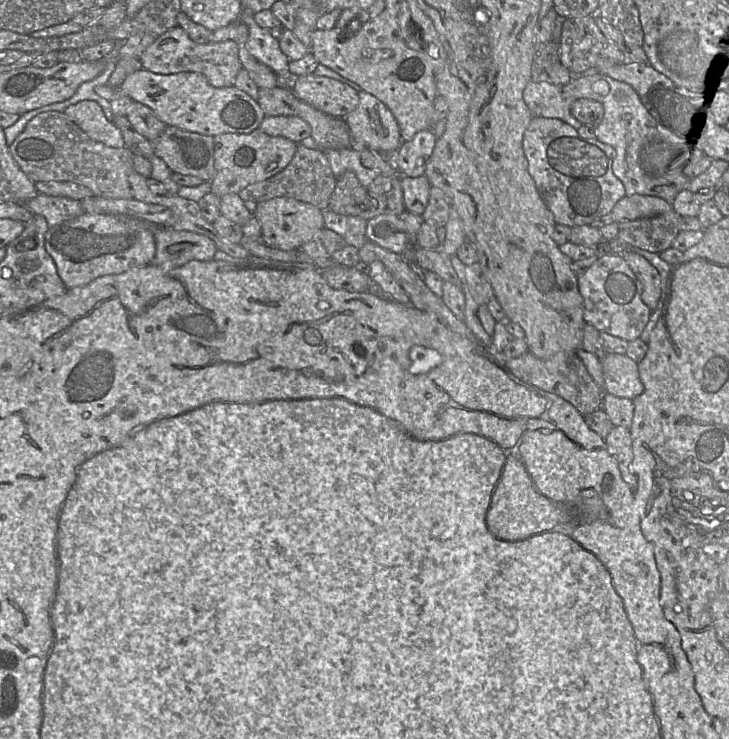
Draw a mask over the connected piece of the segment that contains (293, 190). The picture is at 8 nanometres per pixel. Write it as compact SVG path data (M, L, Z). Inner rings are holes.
M297 143L297 149L293 159L282 171L268 179L248 185L238 195L244 202L254 201L256 203L275 197L289 197L311 203L319 209L325 210L328 209L336 180L328 158L322 150L308 148L301 143Z

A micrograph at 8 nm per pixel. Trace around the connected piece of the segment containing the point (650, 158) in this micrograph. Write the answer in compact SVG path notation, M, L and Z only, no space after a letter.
M597 69L573 75L565 85L530 80L523 91L523 99L533 117L558 118L576 130L581 126L571 114L571 105L579 98L602 103L604 115L595 129L595 137L614 148L612 169L623 183L627 196L653 195L672 203L676 195L686 189L683 166L687 163L688 143L680 135L657 123L629 84L600 73Z

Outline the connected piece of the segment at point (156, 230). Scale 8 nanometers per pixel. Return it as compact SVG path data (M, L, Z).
M152 226L152 230L156 255L150 264L178 267L192 260L214 259L216 244L203 234L164 226Z

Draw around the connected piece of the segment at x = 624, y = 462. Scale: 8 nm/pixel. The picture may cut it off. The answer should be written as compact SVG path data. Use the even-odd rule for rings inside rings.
M614 426L605 438L609 452L618 462L622 479L632 488L637 487L637 477L631 471L633 449L630 429L623 426Z

